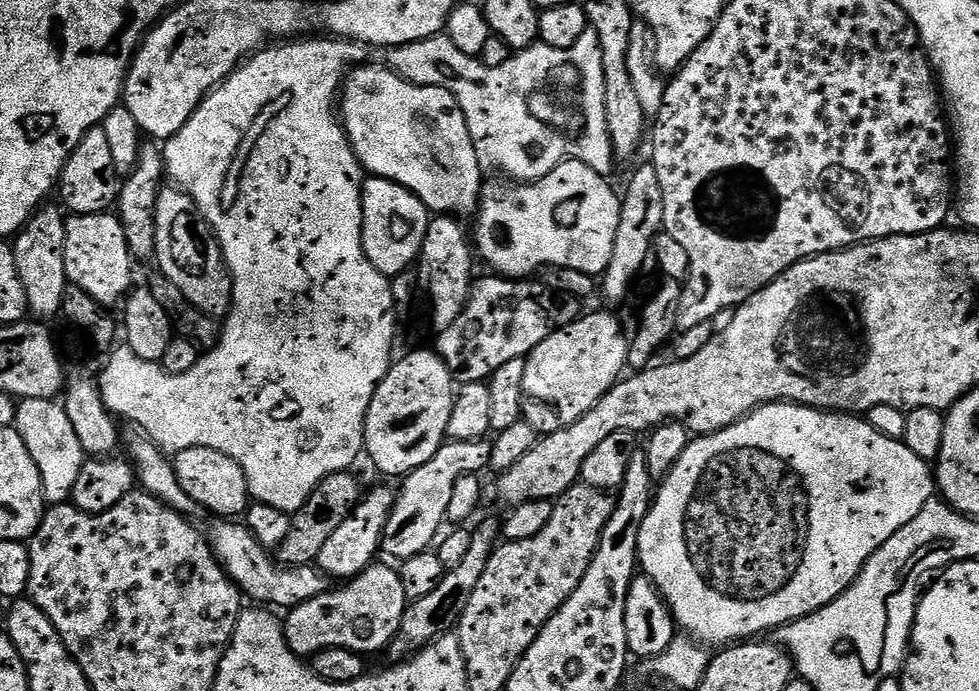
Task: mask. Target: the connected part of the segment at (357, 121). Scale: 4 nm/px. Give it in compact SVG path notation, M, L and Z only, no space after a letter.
M365 62L349 71L342 85L342 99L338 104L338 112L342 117L344 132L348 136L348 141L352 143L354 154L360 159L365 173L371 174L373 177L381 180L393 180L395 184L408 188L428 207L429 213L455 214L460 218L464 218L467 212L475 213L482 195L482 179L480 180L482 169L478 162L478 154L474 150L472 135L468 129L468 119L464 116L464 111L460 108L459 102L456 101L455 91L439 88L437 84L412 84L391 67L385 66L383 63L381 63L382 65L372 63Z

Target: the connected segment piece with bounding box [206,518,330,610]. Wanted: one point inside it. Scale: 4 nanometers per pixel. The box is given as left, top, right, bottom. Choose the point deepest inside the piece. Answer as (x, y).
(249, 564)

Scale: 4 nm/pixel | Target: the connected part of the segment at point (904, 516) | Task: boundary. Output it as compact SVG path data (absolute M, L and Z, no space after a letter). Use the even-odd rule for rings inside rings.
M766 404L762 408L757 408L756 411L751 412L749 416L737 422L737 424L730 425L729 428L724 428L721 432L709 432L707 434L700 434L695 437L688 445L682 454L682 458L678 460L671 471L668 472L663 482L659 485L658 491L655 493L652 508L646 514L646 518L642 524L640 537L638 538L638 546L640 547L638 553L638 564L642 569L643 575L647 576L649 580L653 580L656 584L656 589L660 591L665 602L668 603L668 608L672 611L672 618L676 621L681 629L684 628L689 637L695 638L697 641L703 642L705 645L713 646L712 644L720 644L716 646L728 646L733 642L748 642L756 636L759 632L771 633L773 630L784 627L785 624L794 622L798 618L806 618L810 614L814 614L818 610L822 610L822 606L826 606L830 602L834 602L834 598L838 598L846 589L849 588L853 582L860 577L861 570L866 566L866 562L883 546L883 544L890 539L898 530L902 530L902 526L906 526L906 522L910 522L914 518L918 518L918 514L926 506L926 502L934 499L934 493L937 491L936 481L934 479L933 469L930 467L929 461L918 458L918 454L914 454L914 450L910 450L905 446L903 440L895 440L894 438L886 438L886 434L882 434L878 430L874 430L874 426L868 423L867 419L861 418L856 414L845 414L843 412L826 412L818 408L808 408L804 404ZM796 472L804 479L804 488L808 491L808 496L812 501L808 504L808 536L804 532L796 532ZM776 548L780 548L781 556L776 557Z

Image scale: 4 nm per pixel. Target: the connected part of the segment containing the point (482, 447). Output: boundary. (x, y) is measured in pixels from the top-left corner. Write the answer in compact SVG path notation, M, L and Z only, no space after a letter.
M487 439L452 440L445 442L438 454L430 458L430 462L408 473L402 490L399 489L396 505L384 531L383 551L389 552L393 556L391 559L396 562L403 562L414 558L414 554L429 551L437 543L436 535L439 534L440 527L448 520L450 498L453 497L459 480L464 476L475 476L482 473L482 470L485 471L491 457L492 445Z

